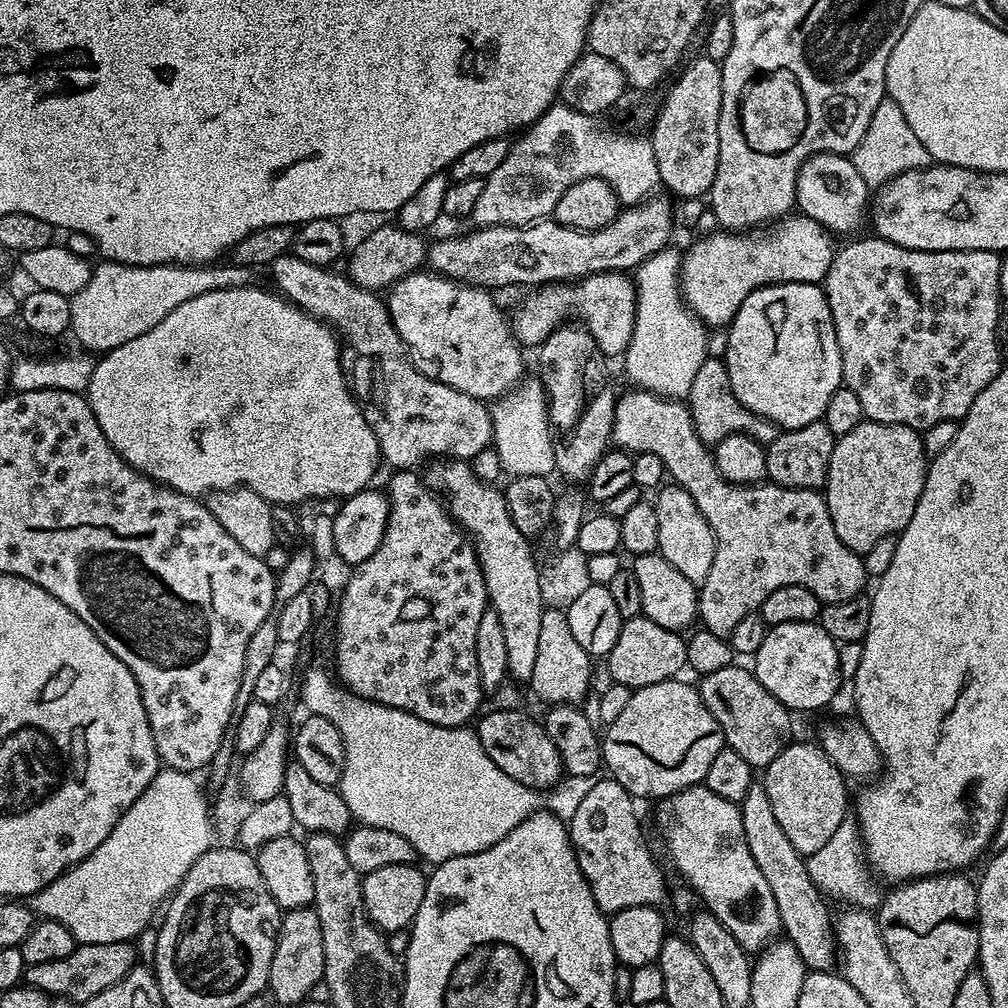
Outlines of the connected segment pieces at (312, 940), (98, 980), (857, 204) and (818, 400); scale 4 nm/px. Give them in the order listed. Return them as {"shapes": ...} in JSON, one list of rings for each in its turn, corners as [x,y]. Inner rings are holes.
{"shapes":[[[[315,907],[290,908],[283,913],[280,930],[276,934],[276,949],[270,962],[268,988],[280,1004],[300,1004],[309,999],[314,984],[324,978],[324,951],[322,950],[322,922],[318,922]]],[[[126,940],[113,944],[81,944],[73,952],[66,954],[66,958],[58,958],[58,962],[38,962],[27,965],[24,970],[23,983],[29,988],[37,988],[47,992],[49,997],[64,997],[83,1006],[90,998],[94,998],[94,994],[102,994],[102,990],[114,986],[114,982],[126,978],[126,974],[137,967],[136,946],[135,943]]],[[[819,152],[811,156],[806,162],[802,162],[802,166],[798,170],[796,208],[803,215],[814,218],[816,222],[833,234],[839,234],[839,232],[856,234],[859,233],[856,231],[863,226],[864,220],[866,224],[866,217],[870,212],[870,189],[868,183],[862,178],[862,174],[858,174],[858,170],[854,170],[851,159],[847,155],[839,156],[833,152]]],[[[786,282],[785,284],[767,284],[765,288],[754,290],[738,306],[731,324],[727,325],[728,349],[722,353],[722,359],[734,398],[754,414],[774,422],[781,430],[801,428],[823,421],[826,405],[834,390],[842,387],[842,354],[830,314],[830,306],[824,297],[820,284]]]]}

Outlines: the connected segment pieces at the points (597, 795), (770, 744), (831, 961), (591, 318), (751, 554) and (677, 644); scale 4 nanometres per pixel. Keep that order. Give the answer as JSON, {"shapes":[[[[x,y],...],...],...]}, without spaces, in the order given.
{"shapes":[[[[600,778],[590,794],[582,798],[570,821],[572,849],[576,851],[578,866],[594,894],[594,902],[598,902],[606,914],[630,906],[663,905],[668,892],[664,872],[656,865],[644,841],[644,832],[636,817],[636,804],[634,797],[617,780]]],[[[734,662],[722,670],[714,670],[714,674],[699,677],[698,687],[702,702],[706,702],[706,710],[714,714],[722,730],[725,745],[742,754],[742,758],[746,758],[754,770],[767,768],[793,739],[793,713],[778,702],[778,698],[774,698],[774,694],[770,694],[762,682],[758,682],[751,667],[739,668],[739,663]]],[[[754,782],[750,790],[746,790],[746,798],[739,804],[742,814],[742,830],[746,830],[746,846],[750,846],[750,854],[754,854],[754,862],[762,874],[766,874],[766,882],[770,886],[770,894],[774,894],[774,902],[778,902],[778,914],[780,915],[780,927],[783,935],[798,950],[805,969],[814,972],[831,972],[838,964],[838,945],[834,931],[834,918],[828,914],[825,897],[820,889],[814,886],[814,882],[808,873],[808,865],[805,857],[790,843],[790,838],[782,831],[777,816],[774,815],[774,806],[770,803],[763,783]]],[[[603,272],[585,276],[579,282],[545,284],[529,292],[532,293],[529,294],[528,301],[510,316],[513,333],[521,345],[540,345],[555,328],[560,327],[569,318],[580,315],[579,319],[586,325],[594,342],[598,342],[605,356],[623,357],[624,351],[628,349],[630,334],[634,330],[636,313],[636,286],[631,275]]],[[[631,390],[616,401],[616,413],[612,423],[612,444],[617,449],[630,452],[649,452],[662,458],[665,473],[694,498],[702,518],[710,522],[716,539],[714,562],[710,574],[699,585],[699,623],[705,629],[725,638],[731,637],[734,626],[746,618],[746,614],[759,610],[762,602],[778,586],[806,586],[820,599],[821,605],[846,602],[865,591],[864,562],[861,553],[850,550],[834,531],[828,503],[815,488],[787,488],[781,484],[732,484],[724,480],[716,465],[713,449],[698,438],[687,403],[656,396],[652,392]]],[[[642,614],[625,619],[618,642],[614,642],[614,650],[610,650],[606,657],[613,684],[633,690],[679,677],[687,662],[685,637],[679,632],[666,630],[666,626],[658,626],[658,622],[650,622],[650,618]]]]}

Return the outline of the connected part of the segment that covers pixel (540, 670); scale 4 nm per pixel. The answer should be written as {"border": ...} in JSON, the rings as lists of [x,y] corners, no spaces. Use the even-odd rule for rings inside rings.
{"border":[[[545,607],[542,614],[542,631],[538,633],[538,658],[534,661],[534,674],[530,681],[532,692],[540,700],[545,700],[545,705],[553,704],[574,704],[579,705],[580,699],[584,695],[589,695],[592,687],[592,678],[594,675],[594,660],[586,654],[586,650],[582,650],[582,646],[578,646],[574,633],[570,631],[570,622],[568,621],[568,613],[563,607],[552,608]]]}

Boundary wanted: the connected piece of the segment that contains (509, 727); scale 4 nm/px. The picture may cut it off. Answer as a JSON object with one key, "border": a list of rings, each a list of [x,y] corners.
{"border":[[[491,709],[492,712],[476,725],[477,736],[494,764],[514,781],[539,792],[550,790],[560,782],[564,774],[561,755],[558,754],[554,742],[550,741],[550,736],[546,734],[543,723],[535,721],[521,710]]]}

